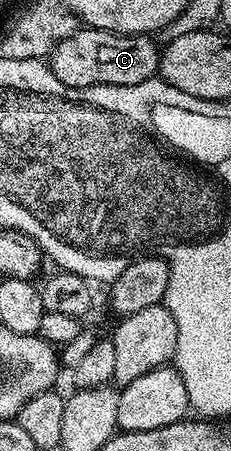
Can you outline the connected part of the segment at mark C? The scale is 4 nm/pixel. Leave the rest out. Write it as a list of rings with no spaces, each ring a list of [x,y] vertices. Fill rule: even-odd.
[[[77,29],[51,53],[53,73],[67,87],[97,87],[98,85],[138,85],[153,78],[160,69],[161,48],[157,40],[146,35],[119,35],[113,31]]]

